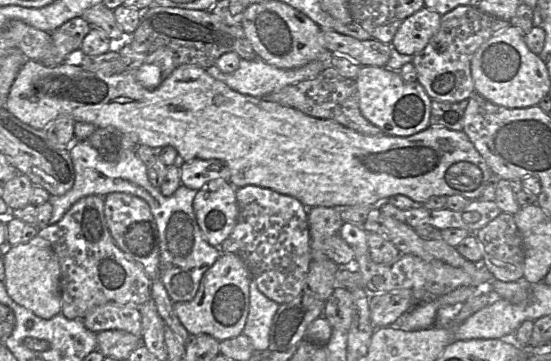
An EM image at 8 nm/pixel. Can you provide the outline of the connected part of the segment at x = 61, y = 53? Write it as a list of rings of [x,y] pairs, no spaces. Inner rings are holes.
[[[75,17],[49,32],[52,39],[51,55],[41,58],[41,63],[45,66],[57,66],[66,59],[70,60],[74,52],[82,52],[82,41],[91,27],[82,17]]]

